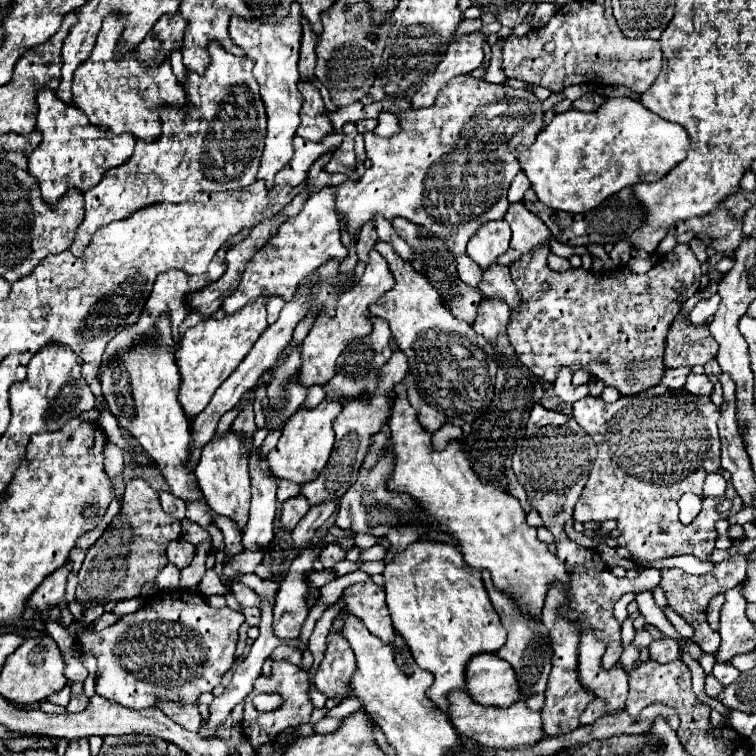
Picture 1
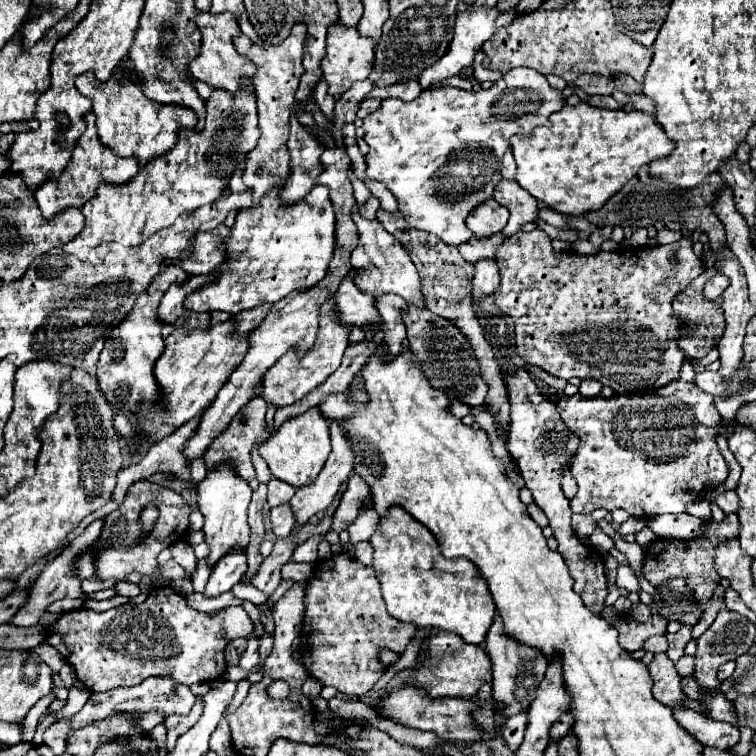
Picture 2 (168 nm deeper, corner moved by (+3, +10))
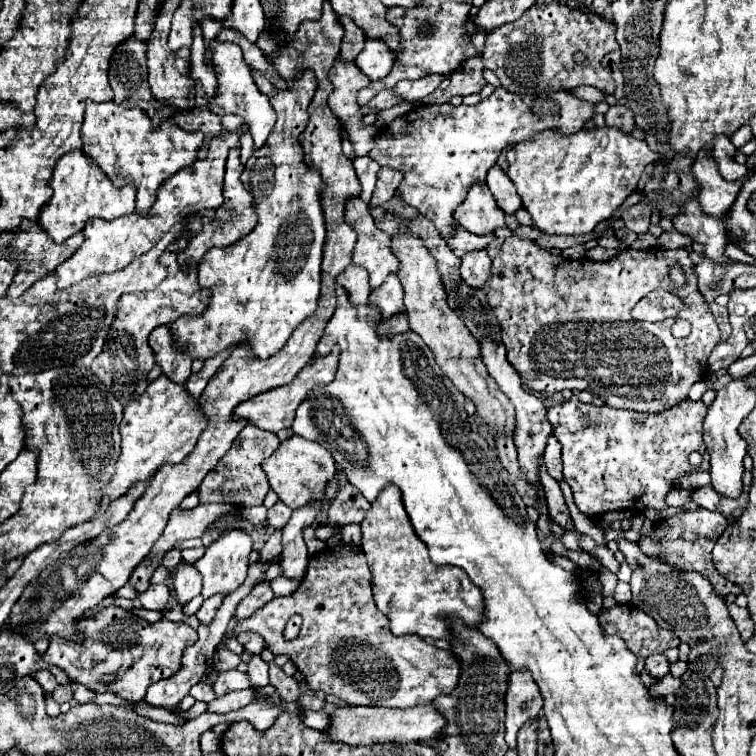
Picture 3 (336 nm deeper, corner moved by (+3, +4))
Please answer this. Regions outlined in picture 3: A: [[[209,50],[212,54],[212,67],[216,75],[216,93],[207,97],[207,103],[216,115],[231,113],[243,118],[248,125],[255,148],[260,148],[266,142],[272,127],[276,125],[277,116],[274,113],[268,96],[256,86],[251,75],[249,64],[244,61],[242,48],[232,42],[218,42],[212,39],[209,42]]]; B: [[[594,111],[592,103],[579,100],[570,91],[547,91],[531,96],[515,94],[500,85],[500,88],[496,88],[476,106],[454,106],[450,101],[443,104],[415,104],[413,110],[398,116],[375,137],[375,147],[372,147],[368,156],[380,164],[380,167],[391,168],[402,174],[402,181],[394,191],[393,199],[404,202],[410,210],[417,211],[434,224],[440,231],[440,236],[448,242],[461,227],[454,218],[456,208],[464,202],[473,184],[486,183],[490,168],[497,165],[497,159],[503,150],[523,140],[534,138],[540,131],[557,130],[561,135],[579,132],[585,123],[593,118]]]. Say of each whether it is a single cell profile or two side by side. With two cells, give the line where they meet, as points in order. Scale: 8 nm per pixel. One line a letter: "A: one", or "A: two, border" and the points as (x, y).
A: one
B: one

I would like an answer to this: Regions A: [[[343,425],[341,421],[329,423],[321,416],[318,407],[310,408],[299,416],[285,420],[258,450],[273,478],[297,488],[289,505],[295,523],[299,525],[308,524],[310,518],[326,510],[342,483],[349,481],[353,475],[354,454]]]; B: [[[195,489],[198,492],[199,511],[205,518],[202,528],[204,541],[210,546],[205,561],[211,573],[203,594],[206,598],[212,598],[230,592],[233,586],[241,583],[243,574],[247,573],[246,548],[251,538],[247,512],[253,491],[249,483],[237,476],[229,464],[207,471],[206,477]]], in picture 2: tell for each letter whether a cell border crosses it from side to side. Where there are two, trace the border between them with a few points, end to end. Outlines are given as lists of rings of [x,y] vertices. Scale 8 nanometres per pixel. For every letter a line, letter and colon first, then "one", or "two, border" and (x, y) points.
A: two, border (329, 423), (329, 454), (315, 479), (297, 488)
B: two, border (245, 549), (232, 549), (213, 566), (213, 569)

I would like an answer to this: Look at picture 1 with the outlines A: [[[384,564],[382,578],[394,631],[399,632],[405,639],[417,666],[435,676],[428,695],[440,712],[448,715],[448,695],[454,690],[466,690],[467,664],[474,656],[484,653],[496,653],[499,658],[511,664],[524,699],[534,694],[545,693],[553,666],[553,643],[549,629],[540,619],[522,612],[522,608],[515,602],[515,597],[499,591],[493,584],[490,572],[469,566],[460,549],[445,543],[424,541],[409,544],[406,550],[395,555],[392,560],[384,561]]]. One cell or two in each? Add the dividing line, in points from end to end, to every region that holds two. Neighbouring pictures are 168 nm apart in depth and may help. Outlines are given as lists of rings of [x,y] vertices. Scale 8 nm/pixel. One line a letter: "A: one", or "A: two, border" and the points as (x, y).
A: two, border (480, 569), (482, 584), (505, 630), (504, 643), (496, 653)

